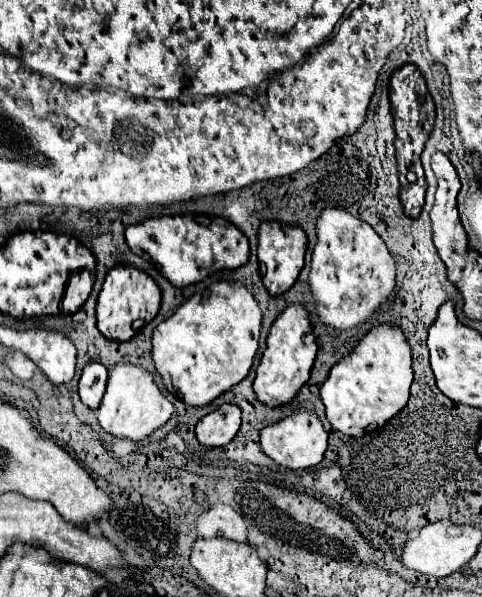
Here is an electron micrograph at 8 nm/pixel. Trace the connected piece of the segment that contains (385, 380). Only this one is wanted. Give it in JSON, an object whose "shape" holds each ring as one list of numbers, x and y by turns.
{"shape":[[379,324,331,368,329,378,321,386,327,420,331,422,333,430,357,438,361,432,367,432,369,426,385,424,401,408,405,408,411,382,411,346,405,332,395,324]]}

